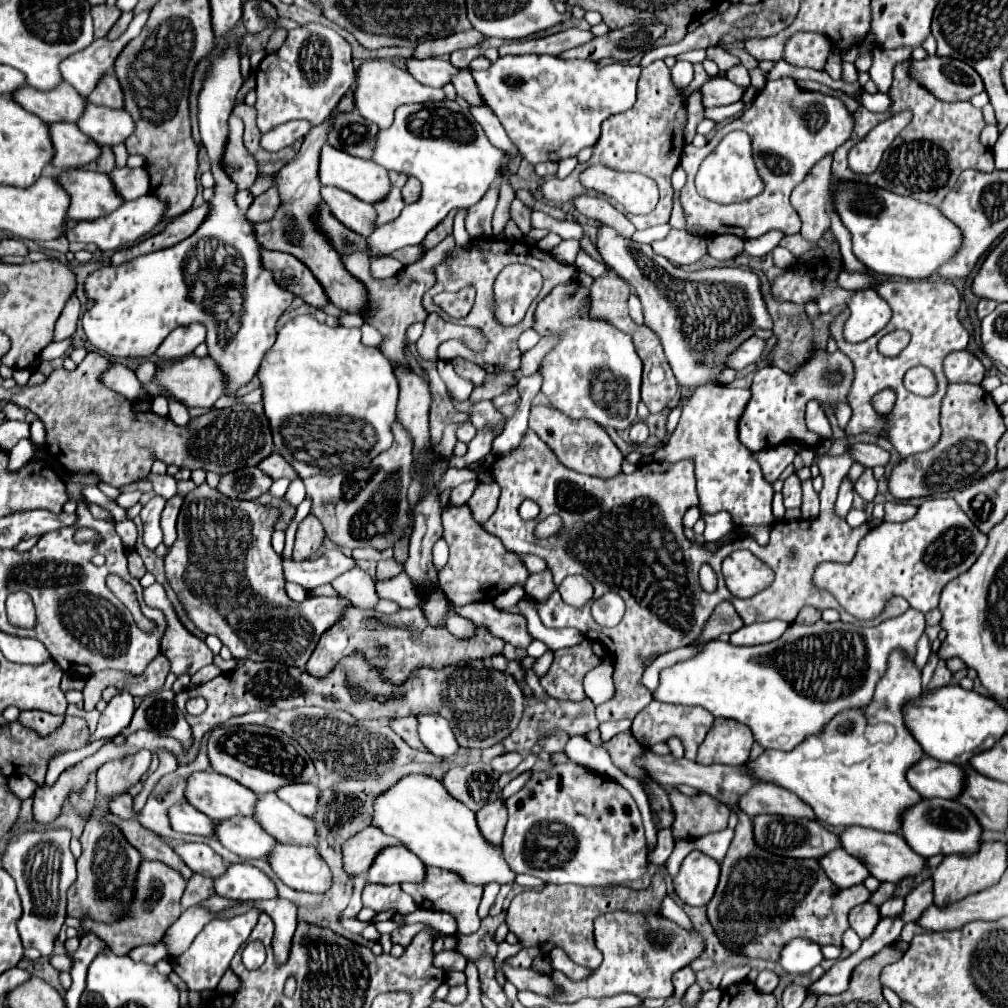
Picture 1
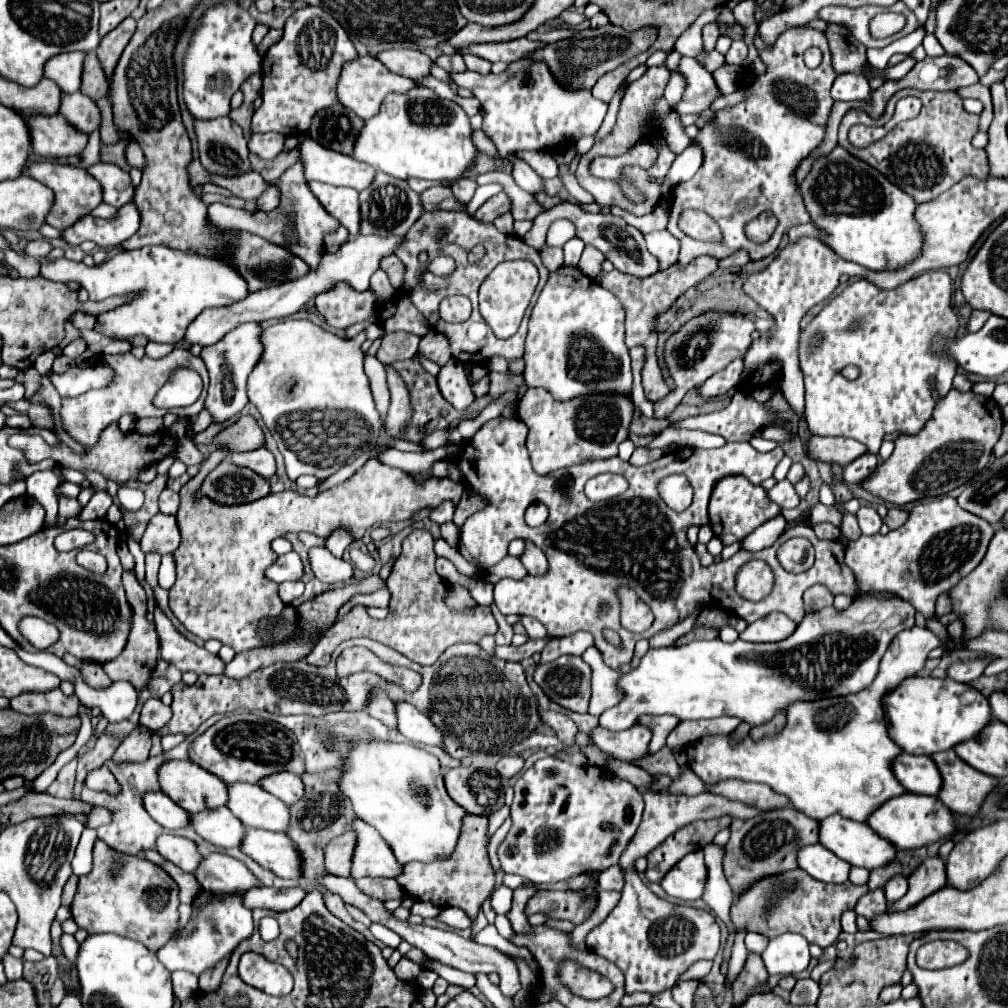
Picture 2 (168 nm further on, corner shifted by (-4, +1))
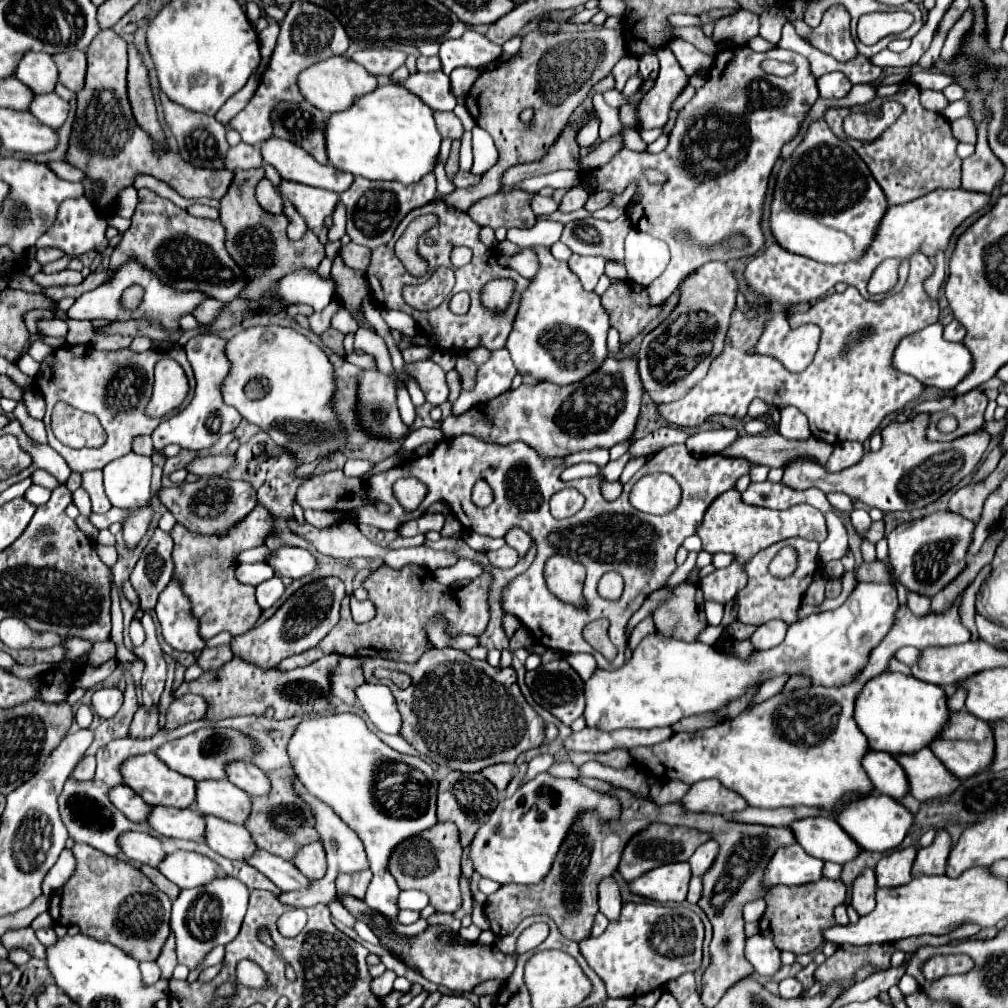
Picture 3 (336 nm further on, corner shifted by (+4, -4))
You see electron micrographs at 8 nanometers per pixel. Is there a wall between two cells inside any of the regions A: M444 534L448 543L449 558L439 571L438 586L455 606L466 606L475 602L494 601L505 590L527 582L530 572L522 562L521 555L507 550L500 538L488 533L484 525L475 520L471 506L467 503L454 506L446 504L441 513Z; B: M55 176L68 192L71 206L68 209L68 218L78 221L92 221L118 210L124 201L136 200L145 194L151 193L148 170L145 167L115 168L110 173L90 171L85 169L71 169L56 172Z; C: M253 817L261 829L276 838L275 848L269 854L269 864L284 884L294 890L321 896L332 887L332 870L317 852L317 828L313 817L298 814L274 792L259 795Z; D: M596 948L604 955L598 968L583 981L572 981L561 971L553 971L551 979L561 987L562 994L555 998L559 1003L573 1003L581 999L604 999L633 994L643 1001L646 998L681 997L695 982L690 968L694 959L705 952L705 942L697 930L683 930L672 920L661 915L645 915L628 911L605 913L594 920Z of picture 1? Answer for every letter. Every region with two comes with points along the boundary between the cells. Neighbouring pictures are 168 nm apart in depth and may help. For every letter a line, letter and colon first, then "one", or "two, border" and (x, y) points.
A: one
B: two, border (108, 173), (107, 175), (112, 185), (124, 200)
C: two, border (277, 843), (287, 842), (294, 845), (308, 845), (316, 849)
D: two, border (689, 965), (678, 969), (671, 976), (674, 994)

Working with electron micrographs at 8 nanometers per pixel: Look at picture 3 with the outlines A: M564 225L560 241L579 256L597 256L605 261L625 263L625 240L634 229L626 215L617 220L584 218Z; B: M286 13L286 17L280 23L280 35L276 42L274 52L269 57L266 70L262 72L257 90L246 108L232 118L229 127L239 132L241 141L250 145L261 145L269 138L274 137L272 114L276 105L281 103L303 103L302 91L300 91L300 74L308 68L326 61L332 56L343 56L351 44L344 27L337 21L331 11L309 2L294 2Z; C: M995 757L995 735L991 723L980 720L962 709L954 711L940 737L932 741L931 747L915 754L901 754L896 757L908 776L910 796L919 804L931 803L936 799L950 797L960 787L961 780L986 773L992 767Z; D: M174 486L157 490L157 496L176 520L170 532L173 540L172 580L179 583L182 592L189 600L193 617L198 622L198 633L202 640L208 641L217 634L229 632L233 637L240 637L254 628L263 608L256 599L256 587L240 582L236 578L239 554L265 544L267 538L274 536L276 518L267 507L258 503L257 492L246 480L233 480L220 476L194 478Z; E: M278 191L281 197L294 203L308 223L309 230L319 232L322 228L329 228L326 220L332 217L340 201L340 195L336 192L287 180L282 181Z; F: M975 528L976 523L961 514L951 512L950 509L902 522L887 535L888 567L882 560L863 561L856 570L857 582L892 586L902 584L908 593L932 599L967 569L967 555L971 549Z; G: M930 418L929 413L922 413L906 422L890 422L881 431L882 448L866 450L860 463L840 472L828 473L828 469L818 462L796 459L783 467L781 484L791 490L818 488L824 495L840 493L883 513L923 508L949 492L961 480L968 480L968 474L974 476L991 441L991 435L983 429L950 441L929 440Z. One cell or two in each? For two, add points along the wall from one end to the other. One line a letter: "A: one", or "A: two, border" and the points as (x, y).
A: one
B: one
C: two, border (931, 747), (932, 753), (939, 761), (960, 780)
D: two, border (257, 502), (243, 517), (222, 532), (198, 532), (189, 529), (182, 523), (176, 523)
E: one
F: one
G: one

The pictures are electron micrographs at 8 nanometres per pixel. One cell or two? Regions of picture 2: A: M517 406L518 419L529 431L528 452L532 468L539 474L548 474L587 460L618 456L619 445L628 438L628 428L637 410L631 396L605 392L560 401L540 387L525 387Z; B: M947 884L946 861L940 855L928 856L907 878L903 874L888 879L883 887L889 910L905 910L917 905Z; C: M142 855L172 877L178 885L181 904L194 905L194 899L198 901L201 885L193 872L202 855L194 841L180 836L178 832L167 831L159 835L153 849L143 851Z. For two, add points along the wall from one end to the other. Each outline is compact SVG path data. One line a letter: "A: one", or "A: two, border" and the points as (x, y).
A: one
B: two, border (908, 878), (906, 892), (889, 904)
C: two, border (154, 848), (173, 864), (192, 873)

